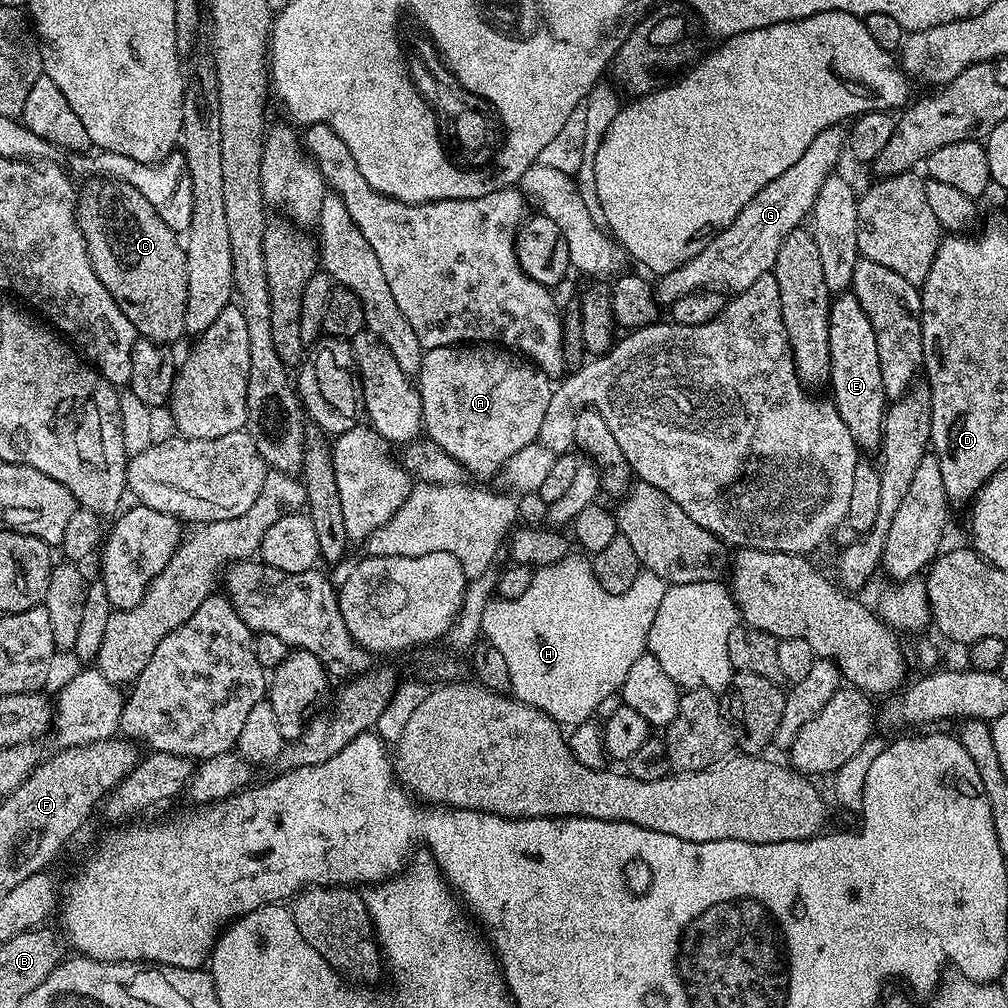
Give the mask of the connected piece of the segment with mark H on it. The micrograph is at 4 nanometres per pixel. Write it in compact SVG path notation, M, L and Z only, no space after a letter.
M569 554L562 562L535 569L530 586L518 598L491 600L482 614L480 627L483 639L502 654L506 667L510 669L511 695L533 704L561 726L591 721L595 717L592 715L611 696L619 693L626 682L626 674L630 674L630 666L645 655L654 616L669 587L662 578L658 578L658 574L641 570L638 578L634 578L634 586L630 586L626 594L615 596L598 586L591 559L580 556Z

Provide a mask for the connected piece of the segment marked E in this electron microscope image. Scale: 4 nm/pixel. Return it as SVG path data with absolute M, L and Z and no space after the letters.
M851 290L839 293L830 306L830 374L830 399L838 414L842 414L842 422L846 422L857 449L879 449L886 397L878 366L878 342L874 339L874 326L870 326L870 318L862 310L862 302Z

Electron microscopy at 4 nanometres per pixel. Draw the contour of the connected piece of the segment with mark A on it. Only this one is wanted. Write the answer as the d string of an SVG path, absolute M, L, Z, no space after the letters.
M487 342L430 348L420 357L418 373L418 391L424 415L422 428L426 436L428 432L427 439L446 450L450 458L462 465L465 473L492 476L496 472L497 475L503 469L505 460L518 454L522 446L537 443L553 387L553 381L541 368Z

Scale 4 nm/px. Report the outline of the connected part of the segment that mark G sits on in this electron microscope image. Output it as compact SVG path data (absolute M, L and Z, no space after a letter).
M837 126L822 130L822 134L818 134L818 138L810 142L810 146L806 146L806 154L802 154L802 158L798 158L798 162L794 162L790 170L778 174L774 182L766 182L766 186L762 186L762 190L758 190L758 194L754 194L754 198L750 198L750 202L742 206L742 214L738 214L738 218L734 218L734 222L730 222L726 230L722 230L706 246L702 246L702 250L698 250L698 254L694 254L690 262L678 266L678 270L663 273L657 279L660 281L655 281L654 291L657 304L670 306L678 302L682 294L701 290L723 290L728 294L745 292L750 286L754 286L754 282L758 282L758 278L769 275L776 264L778 250L782 250L782 242L786 242L786 234L801 227L809 219L814 202L818 198L818 190L822 188L822 182L837 171L836 159L839 158L840 151L843 153L845 148L846 132L843 127Z

